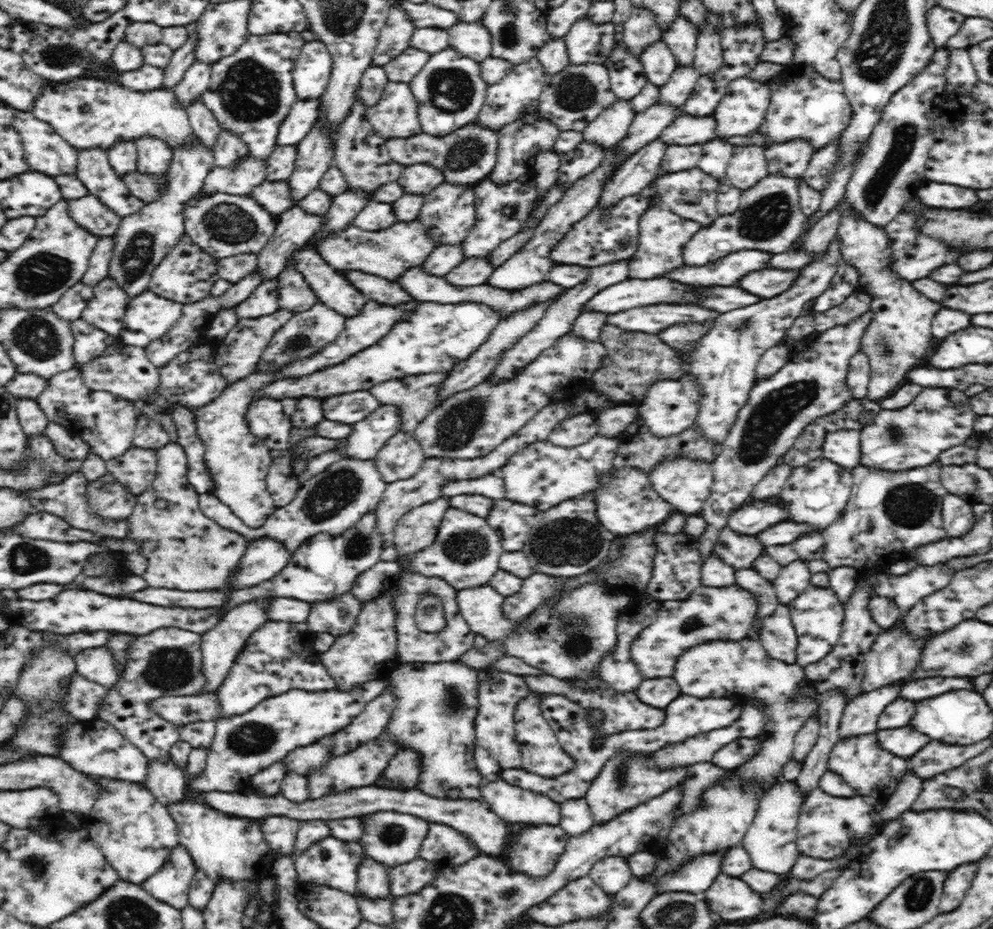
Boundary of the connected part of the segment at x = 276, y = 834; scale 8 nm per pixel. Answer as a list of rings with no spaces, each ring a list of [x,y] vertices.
[[[266,816],[261,829],[267,848],[274,854],[291,856],[301,821],[287,816]]]

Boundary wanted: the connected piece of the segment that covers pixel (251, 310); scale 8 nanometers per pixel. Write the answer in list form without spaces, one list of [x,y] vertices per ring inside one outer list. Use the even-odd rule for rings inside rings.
[[[279,278],[263,281],[250,296],[237,304],[237,318],[260,318],[278,311]]]

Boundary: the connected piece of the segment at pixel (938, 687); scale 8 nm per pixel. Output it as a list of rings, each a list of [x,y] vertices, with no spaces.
[[[934,677],[929,679],[912,680],[900,688],[900,697],[914,702],[932,698],[953,690],[974,691],[974,684],[970,677]]]

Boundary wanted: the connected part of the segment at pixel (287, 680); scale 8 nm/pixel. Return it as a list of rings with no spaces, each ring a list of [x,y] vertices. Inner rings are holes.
[[[267,621],[247,640],[234,665],[229,669],[217,690],[219,715],[230,718],[252,710],[268,697],[287,690],[302,689],[310,692],[337,689],[334,679],[320,661],[321,654],[314,649],[312,636],[306,623]]]

